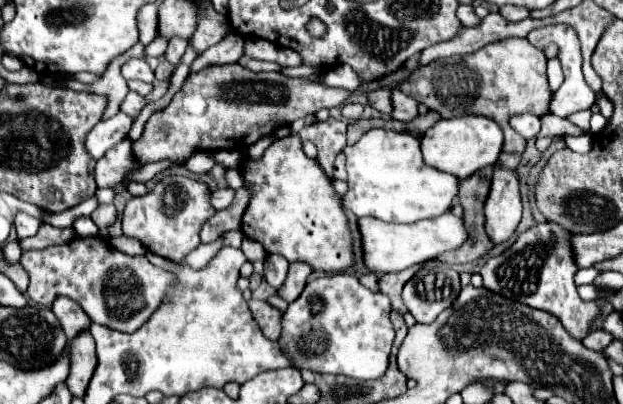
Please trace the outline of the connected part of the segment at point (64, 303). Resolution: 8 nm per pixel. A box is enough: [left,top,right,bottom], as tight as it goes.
[51,297,91,339]

